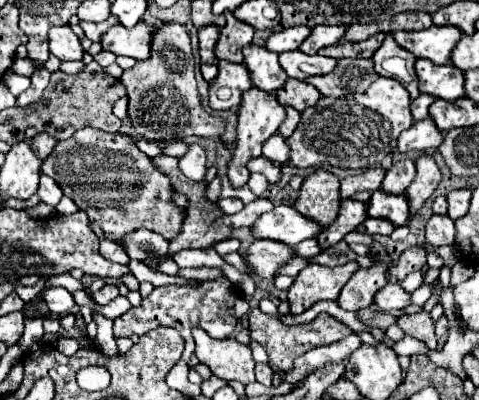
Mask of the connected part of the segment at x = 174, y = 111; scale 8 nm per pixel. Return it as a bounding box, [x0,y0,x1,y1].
[120,22,224,142]

